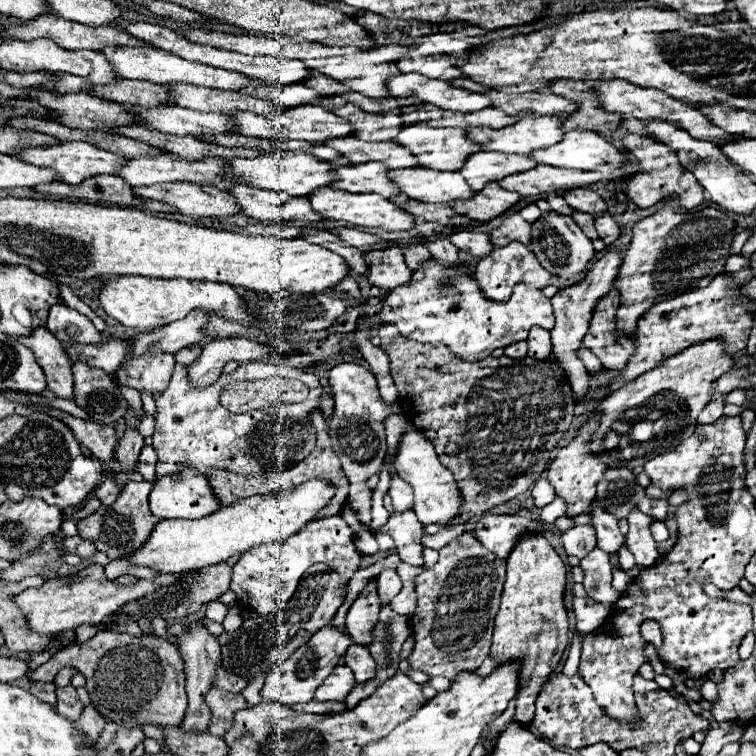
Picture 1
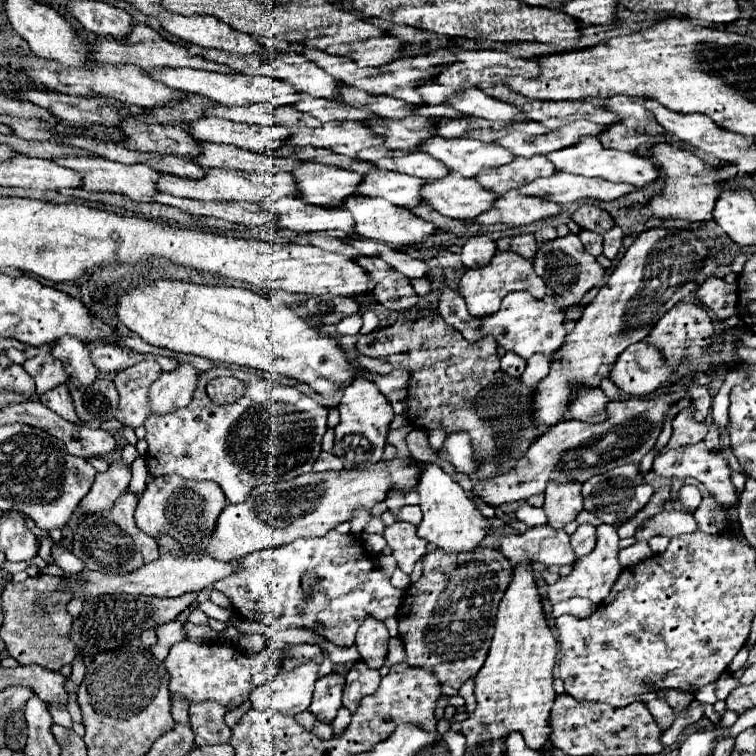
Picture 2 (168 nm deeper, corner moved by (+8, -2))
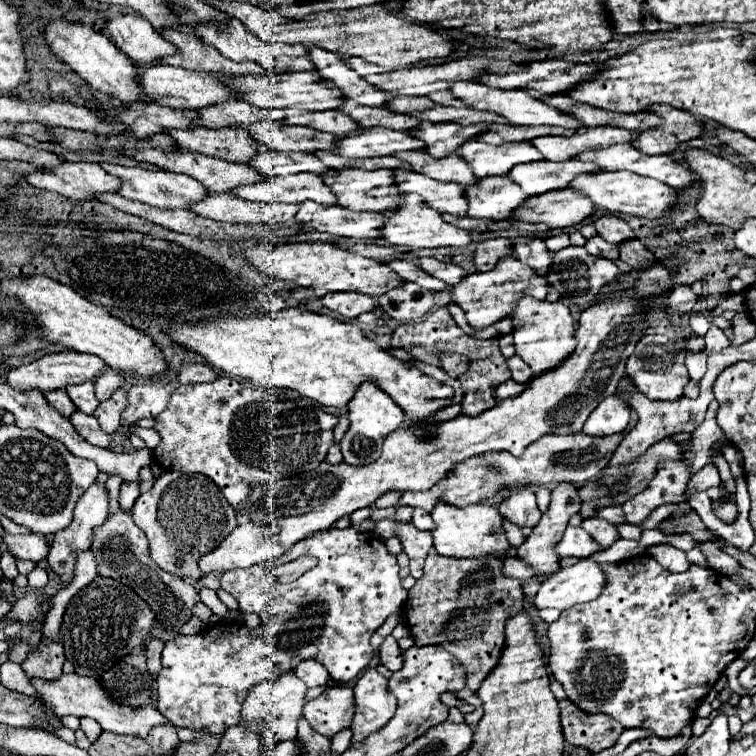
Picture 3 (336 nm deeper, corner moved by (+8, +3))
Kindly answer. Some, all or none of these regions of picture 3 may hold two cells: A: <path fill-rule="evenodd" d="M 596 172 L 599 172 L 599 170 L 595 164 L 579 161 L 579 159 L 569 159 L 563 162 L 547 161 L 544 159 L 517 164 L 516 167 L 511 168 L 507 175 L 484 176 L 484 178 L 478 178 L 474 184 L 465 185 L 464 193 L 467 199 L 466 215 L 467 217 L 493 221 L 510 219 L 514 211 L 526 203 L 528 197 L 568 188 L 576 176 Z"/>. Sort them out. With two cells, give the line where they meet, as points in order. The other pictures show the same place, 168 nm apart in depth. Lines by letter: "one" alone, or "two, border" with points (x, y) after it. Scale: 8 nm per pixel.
A: two, border (505, 175), (514, 181), (528, 196)

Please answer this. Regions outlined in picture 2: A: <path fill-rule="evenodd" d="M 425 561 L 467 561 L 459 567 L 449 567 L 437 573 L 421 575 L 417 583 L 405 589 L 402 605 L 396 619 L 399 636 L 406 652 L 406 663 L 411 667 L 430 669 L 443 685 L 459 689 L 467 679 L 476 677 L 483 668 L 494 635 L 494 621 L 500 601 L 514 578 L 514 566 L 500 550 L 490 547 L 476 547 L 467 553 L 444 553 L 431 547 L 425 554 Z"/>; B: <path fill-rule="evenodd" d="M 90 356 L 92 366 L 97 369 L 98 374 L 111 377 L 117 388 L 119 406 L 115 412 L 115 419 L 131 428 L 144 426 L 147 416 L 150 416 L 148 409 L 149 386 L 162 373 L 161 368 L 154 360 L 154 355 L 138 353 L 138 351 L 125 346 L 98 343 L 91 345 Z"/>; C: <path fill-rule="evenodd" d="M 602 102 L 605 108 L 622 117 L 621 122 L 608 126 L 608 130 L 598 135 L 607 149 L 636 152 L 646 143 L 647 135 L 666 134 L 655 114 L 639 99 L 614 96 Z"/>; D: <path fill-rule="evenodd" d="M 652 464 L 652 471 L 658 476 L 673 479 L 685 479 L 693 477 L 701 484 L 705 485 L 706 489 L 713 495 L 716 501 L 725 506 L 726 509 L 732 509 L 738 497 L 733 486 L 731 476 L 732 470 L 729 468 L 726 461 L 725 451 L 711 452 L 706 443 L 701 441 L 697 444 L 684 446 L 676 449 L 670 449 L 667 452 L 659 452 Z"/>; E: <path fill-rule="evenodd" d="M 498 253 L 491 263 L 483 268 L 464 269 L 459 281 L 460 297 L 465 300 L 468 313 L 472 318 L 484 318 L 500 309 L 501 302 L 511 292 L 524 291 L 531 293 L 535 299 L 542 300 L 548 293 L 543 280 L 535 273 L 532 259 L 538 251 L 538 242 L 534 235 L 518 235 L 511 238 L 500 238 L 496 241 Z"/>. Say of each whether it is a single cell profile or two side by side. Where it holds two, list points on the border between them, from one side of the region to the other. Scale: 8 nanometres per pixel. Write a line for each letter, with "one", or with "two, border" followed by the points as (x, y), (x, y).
A: one
B: two, border (153, 360), (139, 360), (110, 376)
C: one
D: one
E: two, border (498, 252), (512, 251), (531, 260)

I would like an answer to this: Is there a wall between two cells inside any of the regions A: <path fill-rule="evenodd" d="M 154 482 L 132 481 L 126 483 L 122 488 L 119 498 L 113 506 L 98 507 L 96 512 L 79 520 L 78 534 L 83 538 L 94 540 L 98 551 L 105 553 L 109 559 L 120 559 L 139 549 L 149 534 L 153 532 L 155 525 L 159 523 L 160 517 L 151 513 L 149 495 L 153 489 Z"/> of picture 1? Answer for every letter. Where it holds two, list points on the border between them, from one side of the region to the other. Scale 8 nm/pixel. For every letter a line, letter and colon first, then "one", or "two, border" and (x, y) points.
A: one

